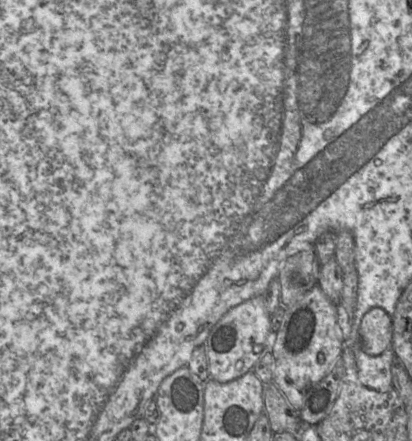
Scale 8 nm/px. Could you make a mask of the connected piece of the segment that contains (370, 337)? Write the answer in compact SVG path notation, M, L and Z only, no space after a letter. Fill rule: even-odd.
M382 308L370 309L362 318L359 334L362 350L371 356L392 348L393 325L391 316Z

